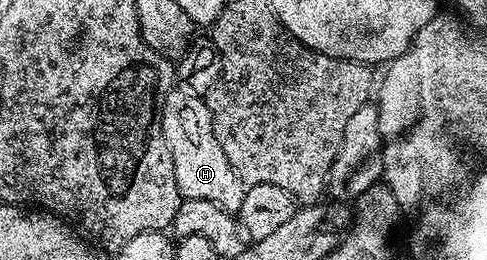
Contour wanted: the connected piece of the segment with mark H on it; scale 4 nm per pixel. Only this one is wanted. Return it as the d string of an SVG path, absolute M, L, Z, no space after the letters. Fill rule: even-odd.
M186 87L172 88L163 104L161 131L173 159L173 175L177 179L180 198L209 199L209 203L217 203L226 213L238 214L247 189L237 171L229 167L221 143L217 143L206 100Z

